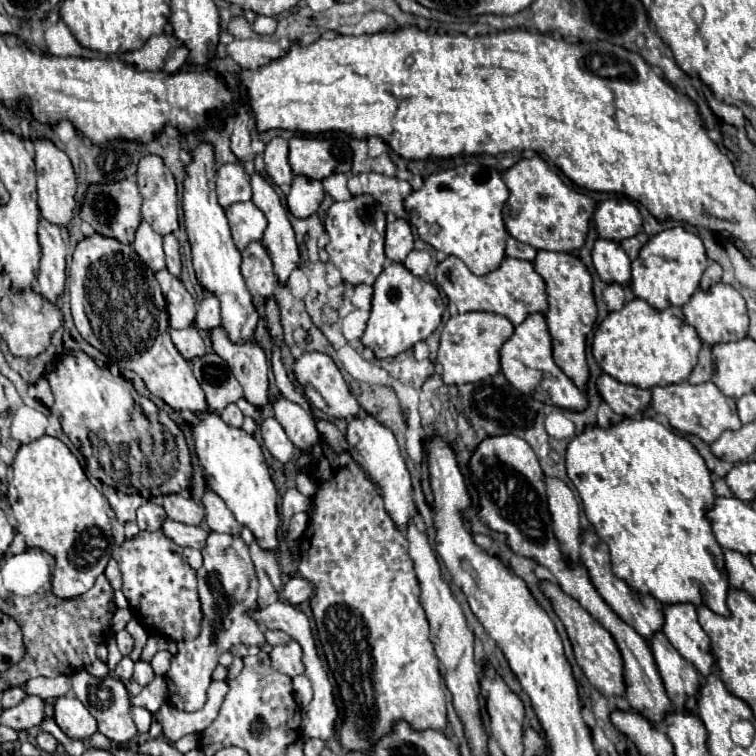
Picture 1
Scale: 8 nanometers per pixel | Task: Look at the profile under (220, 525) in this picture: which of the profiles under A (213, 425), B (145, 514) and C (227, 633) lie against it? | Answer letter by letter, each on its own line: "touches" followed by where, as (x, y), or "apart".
A: touches (226, 505)
B: apart
C: touches (225, 533)

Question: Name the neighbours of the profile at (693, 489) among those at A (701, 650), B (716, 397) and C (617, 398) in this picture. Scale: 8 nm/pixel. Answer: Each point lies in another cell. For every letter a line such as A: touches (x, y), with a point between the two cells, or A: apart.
A: touches (680, 602)
B: touches (673, 429)
C: touches (633, 415)

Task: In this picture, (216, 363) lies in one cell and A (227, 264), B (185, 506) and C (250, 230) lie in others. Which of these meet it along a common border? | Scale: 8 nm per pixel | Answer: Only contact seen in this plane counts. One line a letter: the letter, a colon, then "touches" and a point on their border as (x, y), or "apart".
A: apart
B: apart
C: apart

